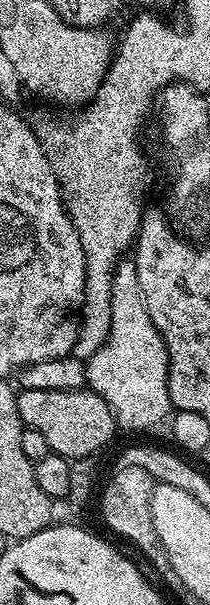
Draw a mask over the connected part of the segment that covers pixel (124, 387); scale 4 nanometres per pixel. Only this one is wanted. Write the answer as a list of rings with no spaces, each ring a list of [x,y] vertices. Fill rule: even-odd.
[[[123,258],[116,265],[112,277],[112,325],[104,345],[96,349],[91,359],[85,360],[86,384],[110,406],[115,424],[126,431],[146,431],[154,427],[162,418],[171,414],[172,408],[168,397],[168,353],[148,309],[144,309],[144,297],[140,293],[140,277],[136,277],[136,265],[133,258]]]

